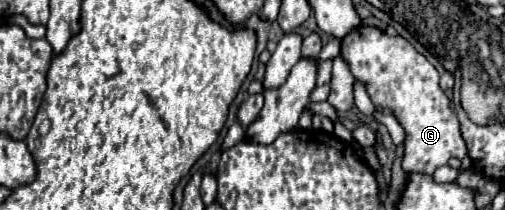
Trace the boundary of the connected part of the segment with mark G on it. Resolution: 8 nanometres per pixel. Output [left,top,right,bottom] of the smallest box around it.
[341,26,467,174]

